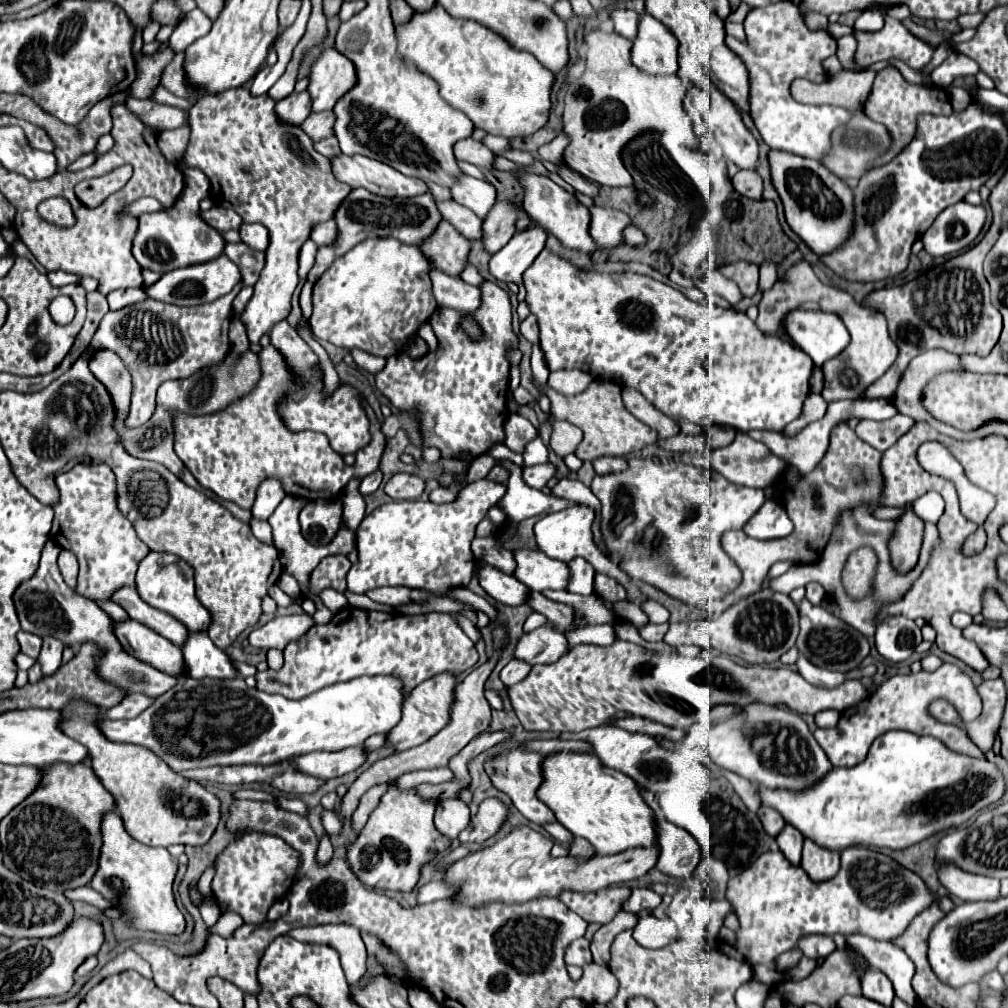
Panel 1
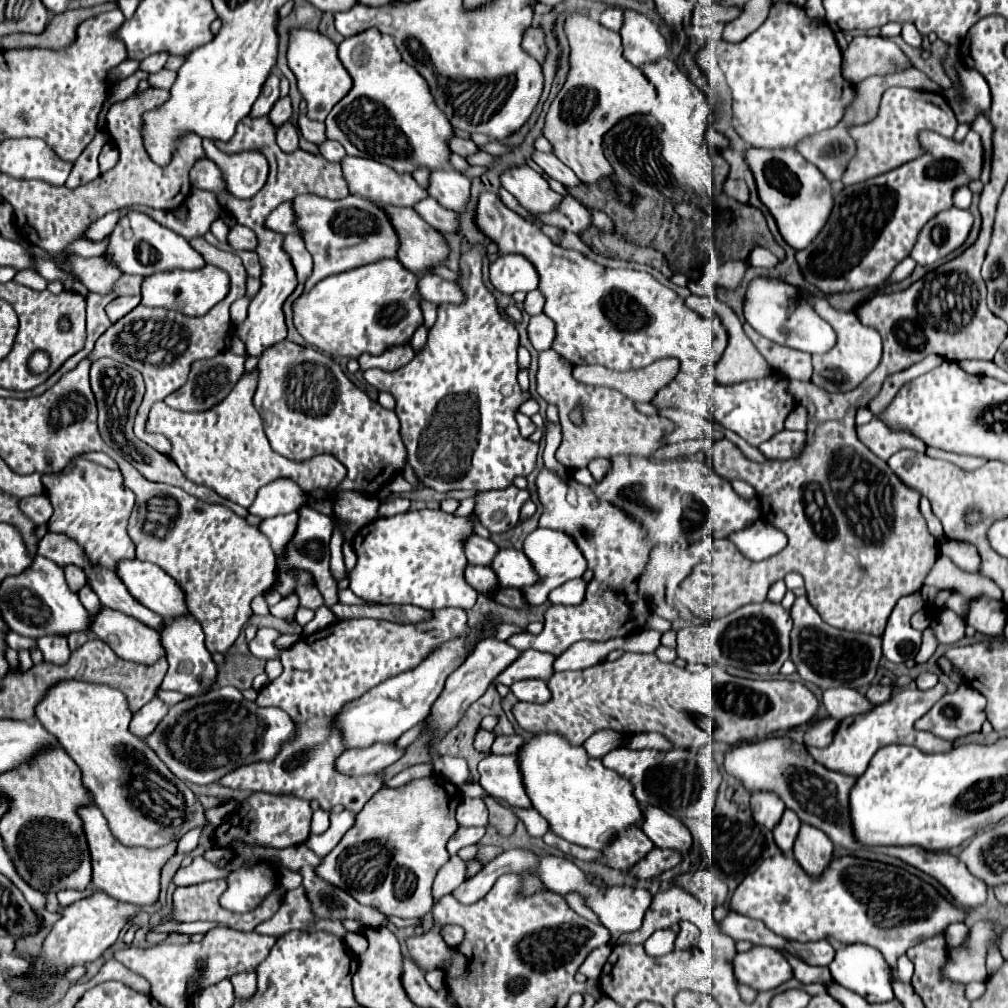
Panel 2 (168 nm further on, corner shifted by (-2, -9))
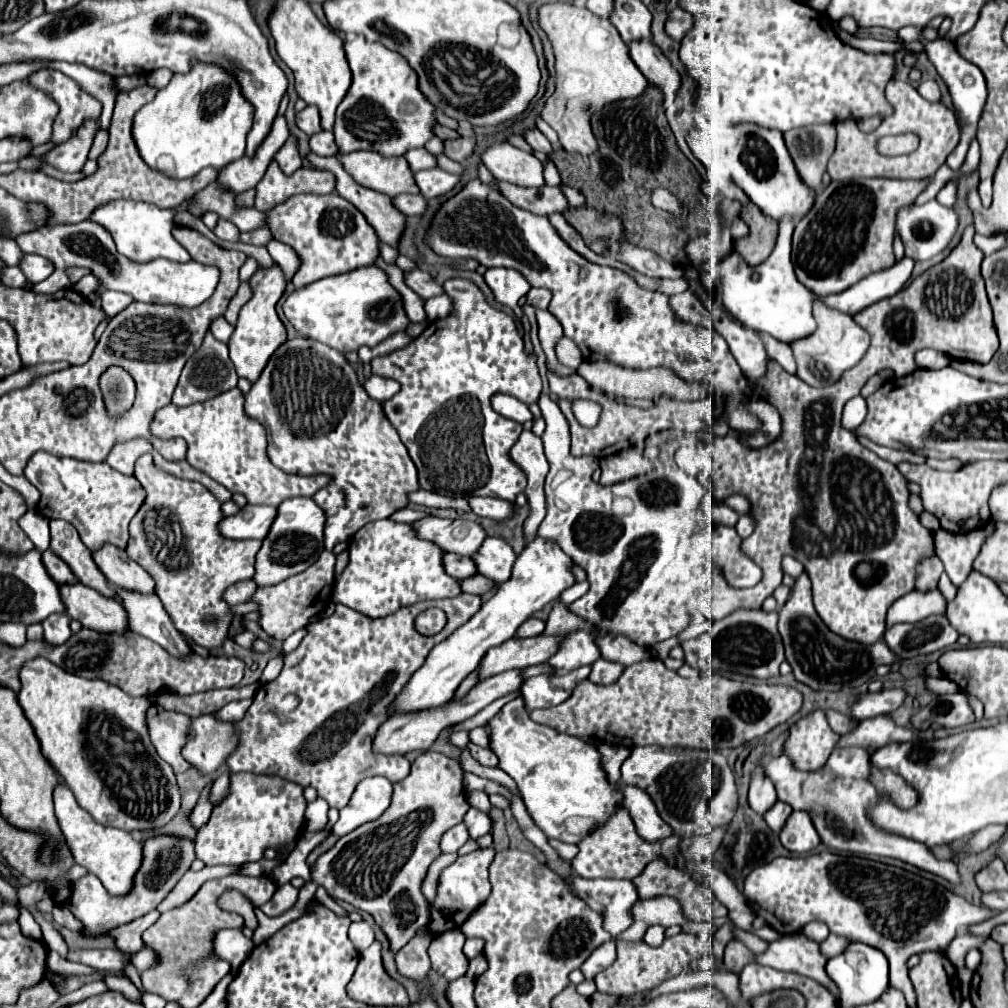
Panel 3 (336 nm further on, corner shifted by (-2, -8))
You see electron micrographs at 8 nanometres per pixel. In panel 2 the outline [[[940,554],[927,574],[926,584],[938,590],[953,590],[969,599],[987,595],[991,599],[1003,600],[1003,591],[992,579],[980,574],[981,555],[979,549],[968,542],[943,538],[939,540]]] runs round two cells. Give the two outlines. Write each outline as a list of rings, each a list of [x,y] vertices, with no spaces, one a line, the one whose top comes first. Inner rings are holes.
[[[943,538],[939,540],[940,554],[946,555],[963,571],[980,572],[981,555],[979,549],[968,542]]]
[[[945,554],[937,557],[927,574],[926,584],[937,587],[938,590],[953,590],[969,599],[987,595],[991,599],[1003,600],[1003,591],[995,581],[980,572],[963,571]]]

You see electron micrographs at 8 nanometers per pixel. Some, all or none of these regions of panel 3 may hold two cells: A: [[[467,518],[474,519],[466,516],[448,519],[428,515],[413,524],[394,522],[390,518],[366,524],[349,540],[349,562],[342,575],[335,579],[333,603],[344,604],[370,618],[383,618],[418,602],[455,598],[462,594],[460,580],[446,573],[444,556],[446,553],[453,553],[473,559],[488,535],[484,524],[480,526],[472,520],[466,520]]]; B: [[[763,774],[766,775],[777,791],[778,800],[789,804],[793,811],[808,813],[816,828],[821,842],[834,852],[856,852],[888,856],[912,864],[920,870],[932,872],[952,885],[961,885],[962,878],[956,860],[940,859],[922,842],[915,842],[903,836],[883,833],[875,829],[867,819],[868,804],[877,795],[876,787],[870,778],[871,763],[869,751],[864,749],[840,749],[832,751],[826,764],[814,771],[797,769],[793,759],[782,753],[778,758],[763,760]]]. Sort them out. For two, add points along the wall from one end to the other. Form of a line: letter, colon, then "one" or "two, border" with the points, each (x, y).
A: two, border (413, 524), (420, 537), (437, 543), (447, 552)
B: one

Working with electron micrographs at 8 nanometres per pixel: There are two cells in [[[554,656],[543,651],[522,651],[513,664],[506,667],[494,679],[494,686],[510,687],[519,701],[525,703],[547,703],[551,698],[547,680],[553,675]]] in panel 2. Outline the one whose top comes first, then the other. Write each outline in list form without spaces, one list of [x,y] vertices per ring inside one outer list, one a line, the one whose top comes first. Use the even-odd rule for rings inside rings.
[[[530,649],[522,651],[513,664],[506,667],[498,677],[494,679],[494,686],[501,685],[511,687],[514,682],[524,679],[549,680],[553,675],[554,656],[544,654],[543,651]]]
[[[543,679],[517,681],[511,685],[510,689],[519,701],[525,703],[547,703],[551,698],[551,691],[547,686],[547,680]]]

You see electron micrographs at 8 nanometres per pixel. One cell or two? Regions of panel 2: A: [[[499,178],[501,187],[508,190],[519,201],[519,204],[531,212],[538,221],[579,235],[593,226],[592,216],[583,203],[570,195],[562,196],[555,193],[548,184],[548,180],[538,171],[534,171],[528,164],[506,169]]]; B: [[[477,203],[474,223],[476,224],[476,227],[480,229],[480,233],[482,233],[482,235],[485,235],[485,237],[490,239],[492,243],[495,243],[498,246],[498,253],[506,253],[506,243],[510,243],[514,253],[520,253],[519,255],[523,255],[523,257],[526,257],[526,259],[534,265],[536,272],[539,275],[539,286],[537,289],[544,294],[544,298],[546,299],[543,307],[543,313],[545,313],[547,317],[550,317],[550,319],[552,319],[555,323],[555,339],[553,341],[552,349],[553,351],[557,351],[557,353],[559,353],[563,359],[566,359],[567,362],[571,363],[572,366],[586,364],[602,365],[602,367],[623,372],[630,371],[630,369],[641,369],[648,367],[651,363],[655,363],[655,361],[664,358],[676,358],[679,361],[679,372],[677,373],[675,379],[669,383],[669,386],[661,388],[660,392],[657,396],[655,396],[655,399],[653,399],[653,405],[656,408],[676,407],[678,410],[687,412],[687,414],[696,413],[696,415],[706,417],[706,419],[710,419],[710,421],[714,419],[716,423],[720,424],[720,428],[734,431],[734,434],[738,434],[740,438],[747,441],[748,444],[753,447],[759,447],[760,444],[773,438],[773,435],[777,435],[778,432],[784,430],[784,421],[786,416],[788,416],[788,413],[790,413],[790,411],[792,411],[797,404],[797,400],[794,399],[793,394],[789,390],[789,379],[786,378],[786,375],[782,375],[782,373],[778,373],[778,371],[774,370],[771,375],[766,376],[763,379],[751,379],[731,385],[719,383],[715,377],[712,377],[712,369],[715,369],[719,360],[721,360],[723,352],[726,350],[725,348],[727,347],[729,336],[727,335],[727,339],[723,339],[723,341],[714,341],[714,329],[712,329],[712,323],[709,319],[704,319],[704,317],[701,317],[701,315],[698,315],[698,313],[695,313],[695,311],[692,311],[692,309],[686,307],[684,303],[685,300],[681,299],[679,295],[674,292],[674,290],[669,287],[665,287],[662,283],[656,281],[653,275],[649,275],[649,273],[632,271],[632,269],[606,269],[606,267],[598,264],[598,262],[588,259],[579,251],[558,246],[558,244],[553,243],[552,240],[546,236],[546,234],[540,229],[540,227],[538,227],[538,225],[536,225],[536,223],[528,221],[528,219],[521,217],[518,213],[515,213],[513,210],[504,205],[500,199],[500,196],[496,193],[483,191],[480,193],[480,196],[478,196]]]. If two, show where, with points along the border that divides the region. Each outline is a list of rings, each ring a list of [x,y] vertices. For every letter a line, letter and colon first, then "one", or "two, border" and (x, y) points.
A: two, border (563, 196), (554, 209), (547, 213), (533, 214)
B: one

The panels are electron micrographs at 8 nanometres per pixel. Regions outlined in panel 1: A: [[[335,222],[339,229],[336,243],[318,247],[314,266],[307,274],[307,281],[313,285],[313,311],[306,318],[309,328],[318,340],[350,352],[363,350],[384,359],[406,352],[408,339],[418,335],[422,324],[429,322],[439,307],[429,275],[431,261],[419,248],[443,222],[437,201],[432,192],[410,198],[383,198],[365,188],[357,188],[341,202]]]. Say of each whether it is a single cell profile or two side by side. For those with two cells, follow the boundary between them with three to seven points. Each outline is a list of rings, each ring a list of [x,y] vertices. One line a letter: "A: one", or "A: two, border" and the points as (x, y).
A: two, border (419, 246), (405, 243), (392, 236), (367, 237), (340, 255), (313, 285)

